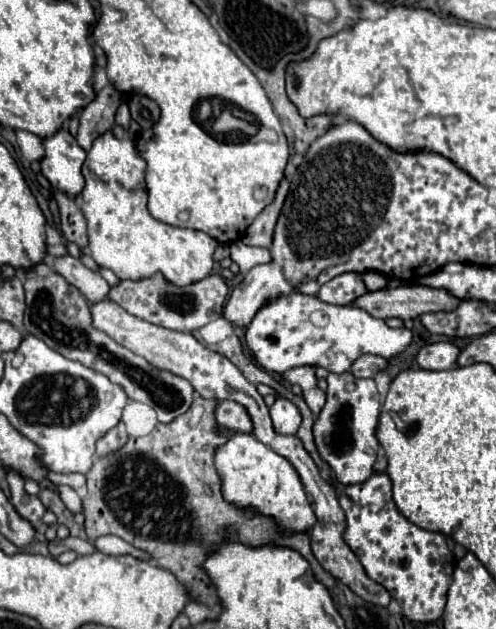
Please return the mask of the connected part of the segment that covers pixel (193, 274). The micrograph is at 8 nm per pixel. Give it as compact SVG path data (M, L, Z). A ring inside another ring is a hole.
M105 131L93 141L93 147L87 151L87 159L81 167L81 173L85 177L85 187L81 191L81 209L87 219L89 253L99 267L111 269L119 279L141 279L143 275L153 275L155 271L161 271L167 279L171 279L171 283L195 283L195 279L203 279L203 275L211 273L213 251L217 247L217 241L203 231L171 227L153 219L147 211L145 169L147 163L137 153L135 141L117 139L111 131Z

